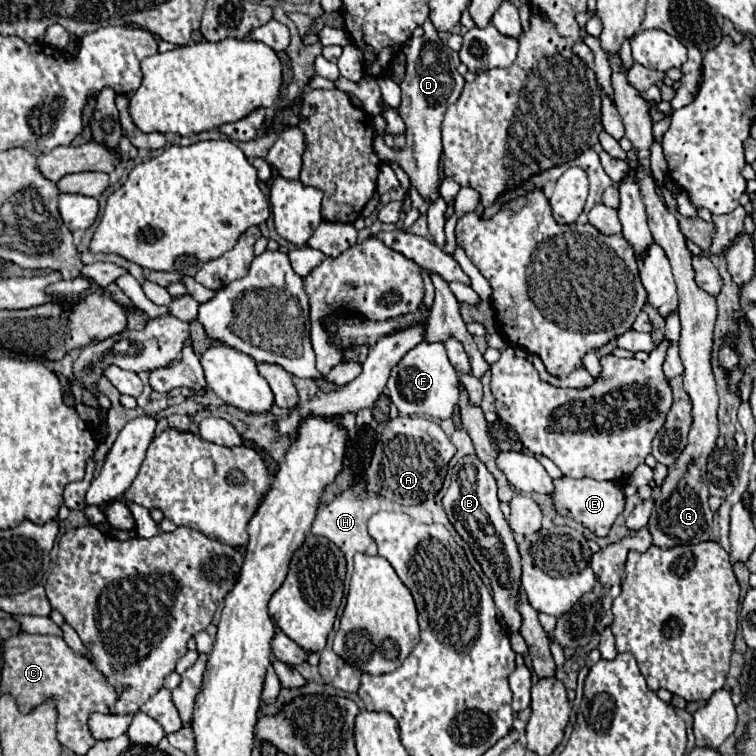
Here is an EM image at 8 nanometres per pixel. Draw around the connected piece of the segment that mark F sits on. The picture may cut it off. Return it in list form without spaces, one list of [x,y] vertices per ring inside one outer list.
[[[419,343],[415,349],[411,349],[399,361],[399,365],[391,369],[387,391],[401,415],[429,415],[435,421],[451,419],[453,409],[459,403],[459,381],[457,371],[447,359],[443,343]]]

